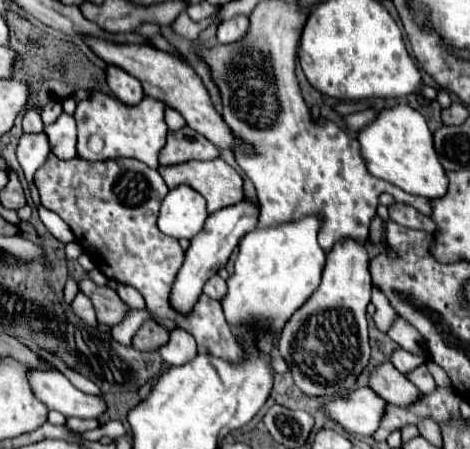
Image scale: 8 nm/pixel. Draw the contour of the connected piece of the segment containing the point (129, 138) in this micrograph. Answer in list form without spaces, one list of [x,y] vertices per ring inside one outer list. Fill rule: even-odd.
[[[93,93],[91,99],[81,101],[77,105],[75,111],[75,121],[77,121],[77,157],[85,159],[85,161],[107,161],[107,159],[119,159],[119,157],[127,157],[127,159],[137,159],[153,169],[159,167],[157,161],[157,153],[161,151],[161,145],[165,145],[165,133],[167,133],[167,125],[163,121],[163,111],[165,105],[161,105],[161,101],[145,97],[141,101],[141,105],[135,107],[127,107],[121,105],[121,101],[117,101],[115,97],[109,97],[105,93]],[[91,135],[99,135],[103,139],[103,149],[101,153],[93,153],[87,143]]]

